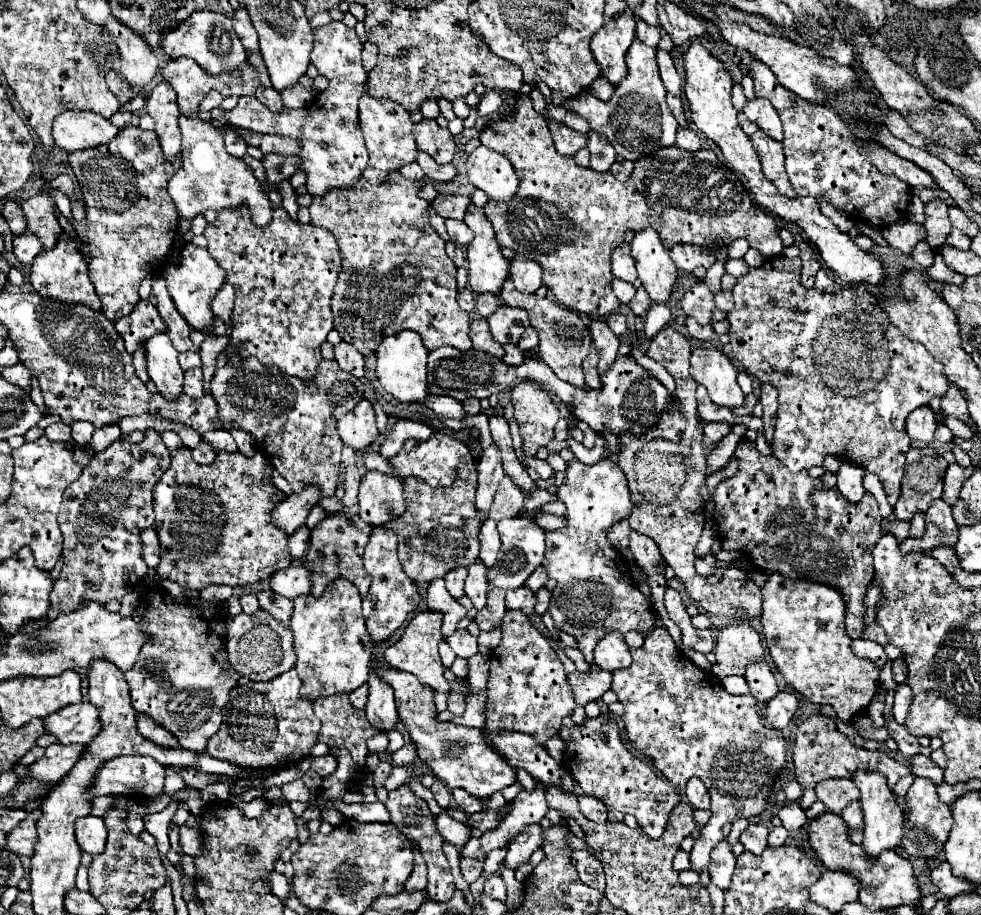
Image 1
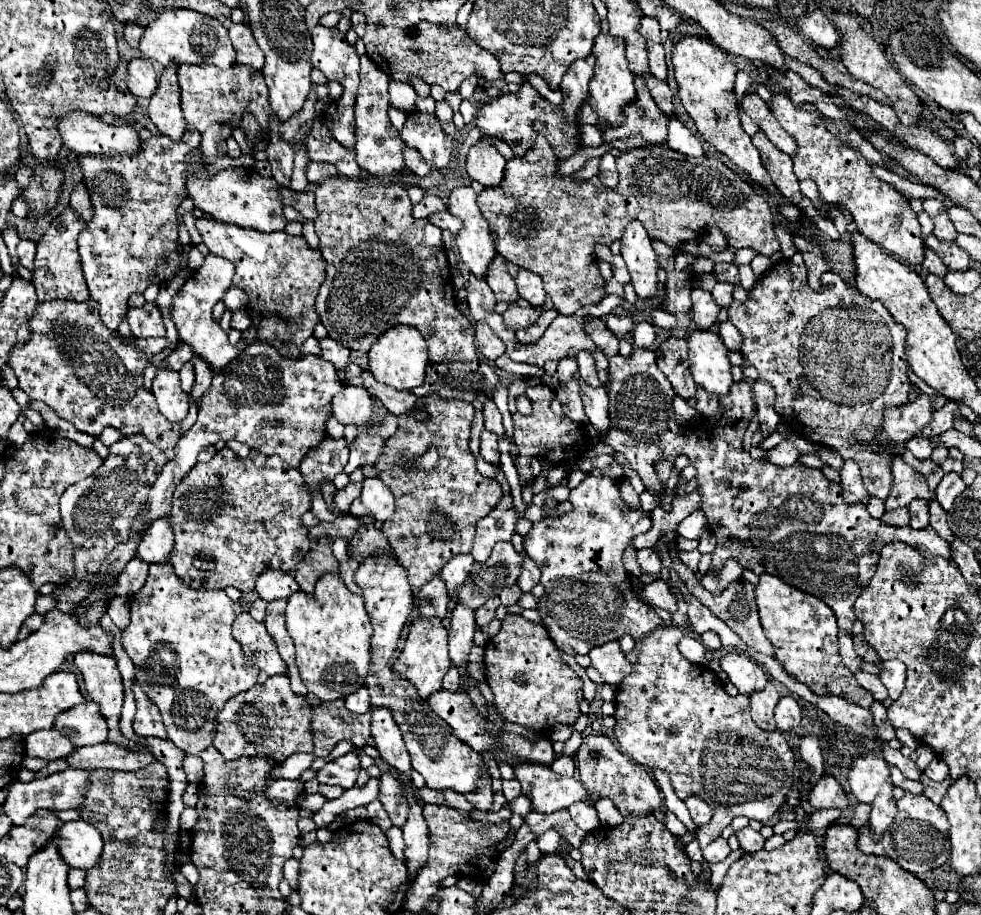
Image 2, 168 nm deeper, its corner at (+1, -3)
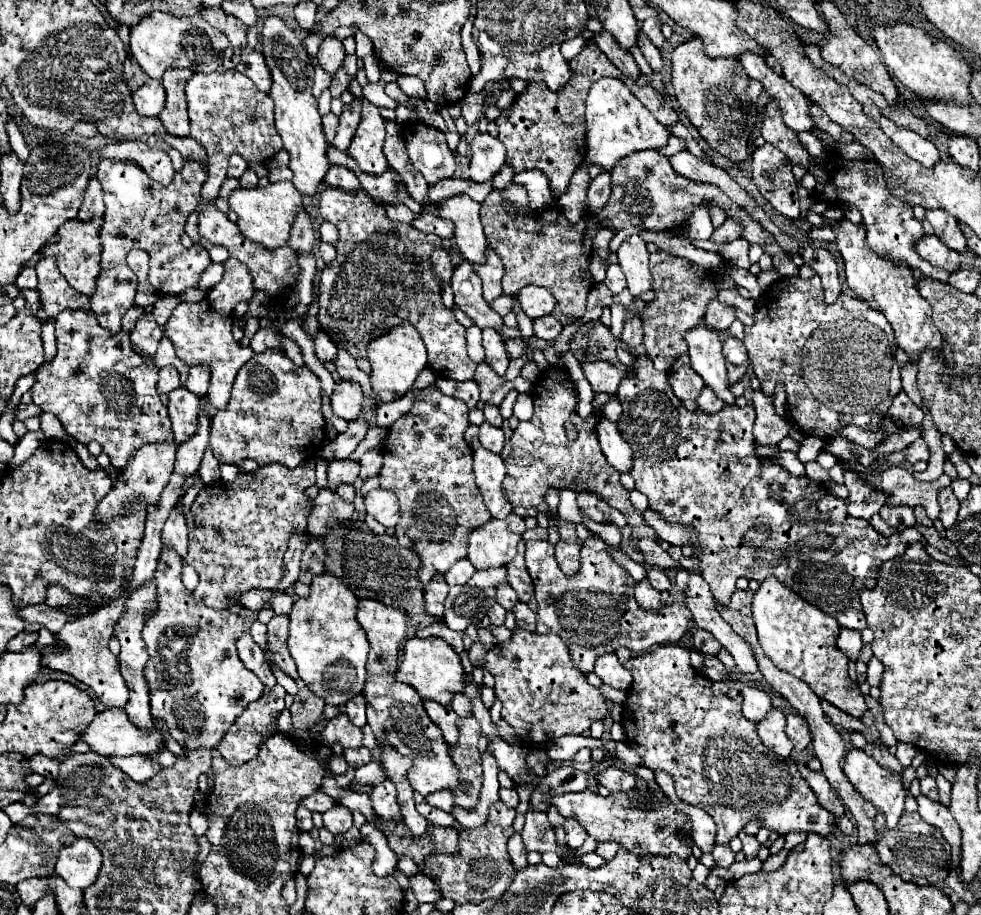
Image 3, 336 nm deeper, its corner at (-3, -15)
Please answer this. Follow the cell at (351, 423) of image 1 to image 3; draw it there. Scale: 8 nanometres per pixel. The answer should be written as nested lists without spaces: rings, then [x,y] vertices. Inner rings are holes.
[[[340,379],[332,393],[332,409],[344,421],[352,421],[360,415],[364,403],[364,393],[356,381]]]

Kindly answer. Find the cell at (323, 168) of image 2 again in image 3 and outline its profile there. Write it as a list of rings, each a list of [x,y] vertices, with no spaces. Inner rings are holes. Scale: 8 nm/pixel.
[[[330,165],[324,183],[326,183],[328,187],[340,187],[340,189],[346,189],[346,191],[356,191],[356,189],[360,189],[358,177],[356,177],[350,169],[340,167],[340,165]]]

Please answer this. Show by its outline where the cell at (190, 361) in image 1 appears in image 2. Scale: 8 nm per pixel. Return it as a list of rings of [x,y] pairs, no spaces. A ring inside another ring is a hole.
[[[184,344],[172,351],[163,364],[166,367],[170,367],[172,371],[180,371],[180,367],[190,361],[193,355],[194,352],[192,348],[189,345]]]

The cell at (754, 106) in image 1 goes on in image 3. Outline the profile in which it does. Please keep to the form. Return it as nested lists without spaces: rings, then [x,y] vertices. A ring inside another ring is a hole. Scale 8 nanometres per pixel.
[[[768,103],[766,113],[764,113],[764,123],[762,123],[762,137],[766,139],[766,143],[772,143],[774,147],[778,147],[788,161],[794,165],[792,173],[796,177],[796,181],[800,181],[808,169],[810,163],[810,155],[808,151],[802,147],[798,135],[784,123],[780,107],[776,103]]]

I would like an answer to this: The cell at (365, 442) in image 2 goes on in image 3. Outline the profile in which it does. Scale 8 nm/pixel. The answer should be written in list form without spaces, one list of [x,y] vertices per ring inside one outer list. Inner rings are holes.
[[[336,459],[334,463],[328,463],[328,471],[326,471],[326,475],[328,475],[328,489],[336,491],[338,485],[356,481],[358,471],[360,471],[360,465],[356,461],[348,461],[348,459],[338,461]]]

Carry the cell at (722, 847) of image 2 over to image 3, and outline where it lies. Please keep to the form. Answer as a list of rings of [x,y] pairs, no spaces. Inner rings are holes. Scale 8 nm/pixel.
[[[714,845],[712,855],[714,855],[718,867],[730,867],[734,863],[734,853],[732,853],[730,845]]]

